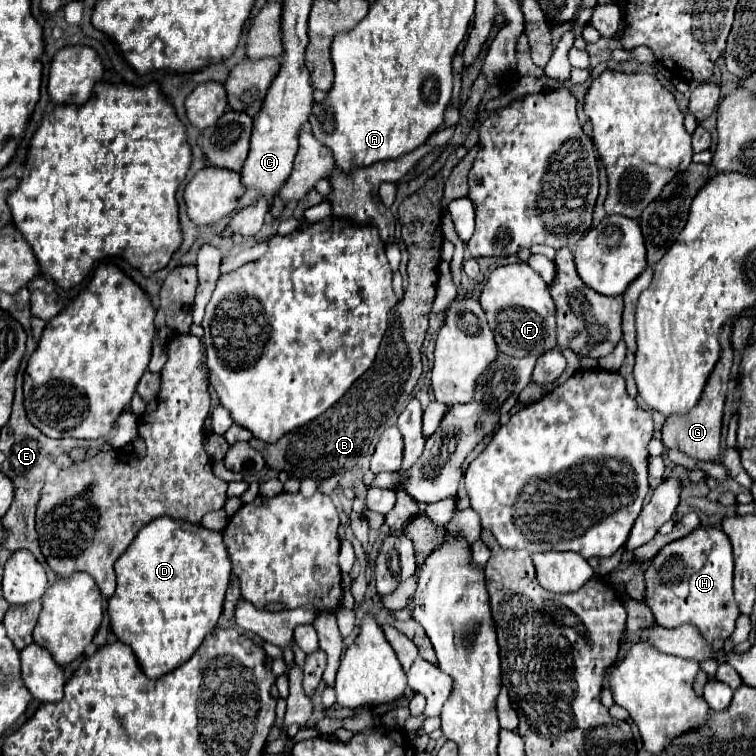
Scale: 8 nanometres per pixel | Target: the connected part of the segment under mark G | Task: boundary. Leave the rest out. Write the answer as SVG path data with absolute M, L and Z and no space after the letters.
M726 324L720 334L722 344L722 356L718 360L718 366L714 366L710 380L706 382L706 388L698 400L698 404L686 412L686 414L674 414L668 416L662 428L662 442L666 448L678 448L680 452L686 452L688 456L694 456L698 460L718 460L720 458L720 434L722 434L722 408L726 398L726 388L730 380L730 366L732 366L732 344L730 344L732 324Z

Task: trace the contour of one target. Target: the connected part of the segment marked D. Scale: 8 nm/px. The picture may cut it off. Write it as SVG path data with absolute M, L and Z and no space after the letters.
M156 518L138 532L128 550L118 558L116 578L116 592L108 600L110 628L122 644L132 648L142 672L150 680L156 680L182 666L214 630L230 580L230 558L226 556L220 532L206 530L200 524L178 524L178 520Z

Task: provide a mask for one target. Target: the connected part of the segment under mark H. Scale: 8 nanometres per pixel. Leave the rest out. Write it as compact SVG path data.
M698 526L684 538L666 544L650 560L644 572L644 602L662 628L694 624L708 642L714 638L728 638L734 632L736 618L740 616L732 592L732 576L734 558L728 536L720 528Z

